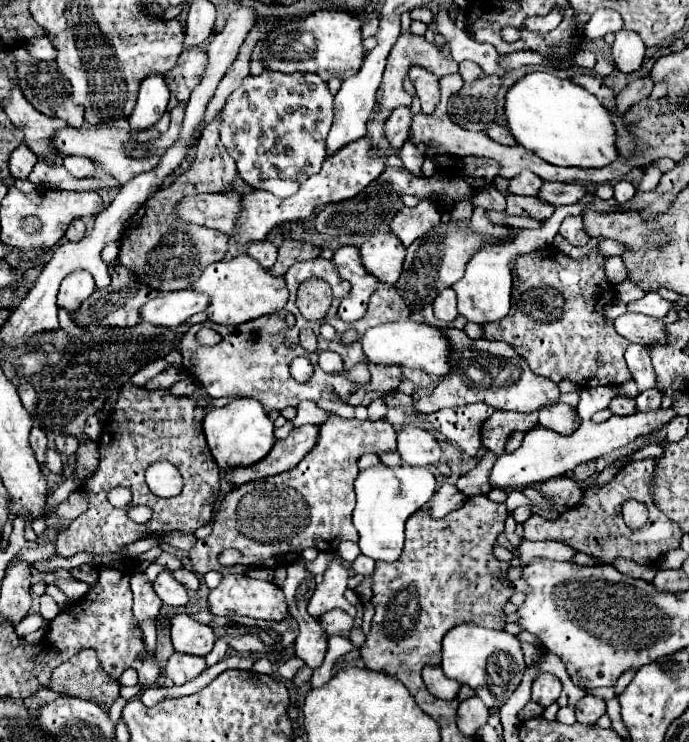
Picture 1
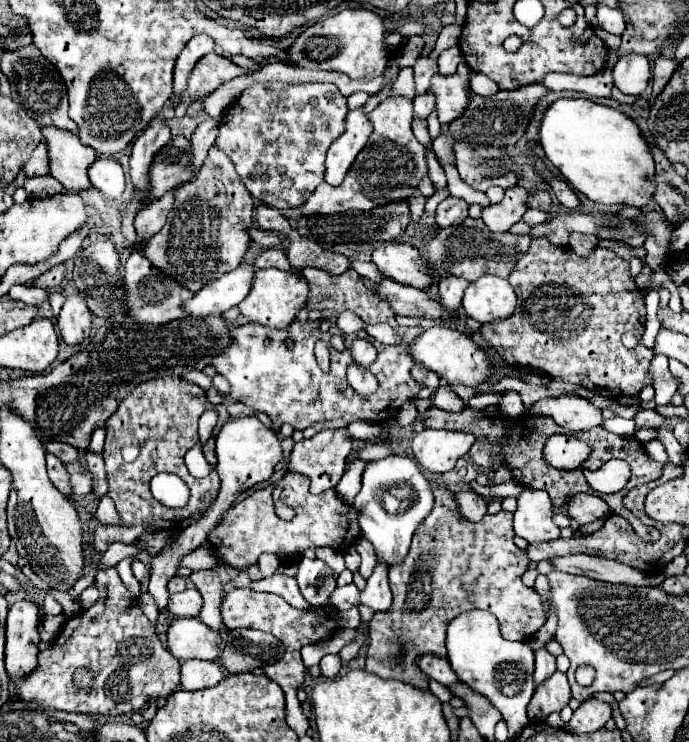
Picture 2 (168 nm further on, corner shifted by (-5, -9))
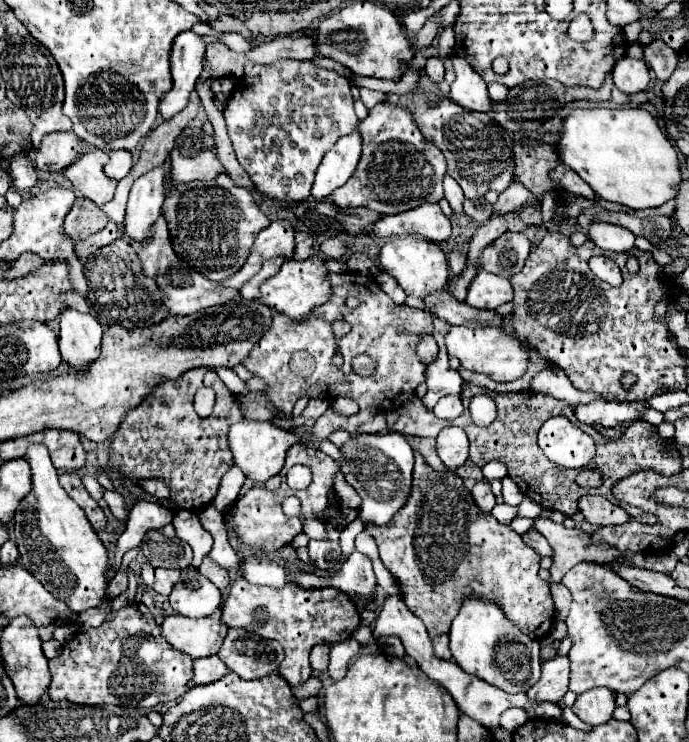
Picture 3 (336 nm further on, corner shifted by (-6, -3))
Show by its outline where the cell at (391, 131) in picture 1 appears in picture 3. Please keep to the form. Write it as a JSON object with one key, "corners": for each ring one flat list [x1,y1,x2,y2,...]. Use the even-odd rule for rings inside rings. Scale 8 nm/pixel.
{"corners":[[437,56,429,58,429,62,427,62,427,66,425,66,425,74,427,74,427,78,429,78,431,82,441,84,441,82,443,82,443,76,445,76,443,62,441,62]]}

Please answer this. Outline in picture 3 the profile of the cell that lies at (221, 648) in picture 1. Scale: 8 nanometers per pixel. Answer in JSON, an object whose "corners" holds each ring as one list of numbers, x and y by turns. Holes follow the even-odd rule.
{"corners":[[205,558,203,564,197,568,197,572,203,574,205,578,209,578,209,580,211,580,211,582,221,590,221,592,227,590,227,586,229,586,229,574,227,574,225,568,221,568,219,564,215,564,213,560]]}

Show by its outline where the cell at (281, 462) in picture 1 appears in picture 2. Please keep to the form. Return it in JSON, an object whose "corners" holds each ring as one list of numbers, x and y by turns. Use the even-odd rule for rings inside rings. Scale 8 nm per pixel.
{"corners":[[346,428,322,430,308,440,304,438,300,442,296,442,288,470,296,470,296,472,308,476,310,478,310,492,320,494,320,492,326,492,330,488,336,488,336,484,340,482,340,478,344,474,346,458,348,458,350,450,352,450,352,436,348,434]]}

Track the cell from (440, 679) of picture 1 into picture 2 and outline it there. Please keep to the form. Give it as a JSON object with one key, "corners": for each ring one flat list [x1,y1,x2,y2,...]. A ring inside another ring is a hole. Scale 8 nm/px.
{"corners":[[424,654,420,660,418,660,418,666,420,670,432,678,432,680,438,680,440,684,444,686,450,686,454,682,458,682,458,676,454,674,454,670,450,668,450,662,446,658,438,658,434,654]]}

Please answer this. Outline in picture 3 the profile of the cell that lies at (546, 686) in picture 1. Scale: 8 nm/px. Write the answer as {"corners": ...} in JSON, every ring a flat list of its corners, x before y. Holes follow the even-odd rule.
{"corners":[[555,656,553,660,543,662,539,682,527,690,529,700,533,702,553,702,559,704,569,688,569,658]]}

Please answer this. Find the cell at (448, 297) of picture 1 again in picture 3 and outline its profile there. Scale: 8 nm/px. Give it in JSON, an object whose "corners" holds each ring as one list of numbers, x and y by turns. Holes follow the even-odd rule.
{"corners":[[451,252,451,256,449,256,449,270,451,270,449,278,461,276,461,272,465,270,465,256,459,254,459,252]]}

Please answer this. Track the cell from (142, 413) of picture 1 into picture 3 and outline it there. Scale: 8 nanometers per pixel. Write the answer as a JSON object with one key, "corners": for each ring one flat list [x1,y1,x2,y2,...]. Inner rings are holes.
{"corners":[[193,368,185,374,181,374,177,380,165,380,165,382,161,382,161,386,157,384,157,388,153,388,153,392,149,392,149,396,137,408,127,412,119,430,111,438,111,454,109,454,111,470,121,474,123,478,131,480,135,486,141,484,141,480,145,480,145,478,161,478,171,490,169,498,161,500,163,506,167,506,171,512,177,512,177,510,201,512,205,506,209,506,213,502,213,498,219,492,223,474,233,466,233,458,231,458,231,452,227,446,227,430,231,424,239,422,241,418,243,416,241,416,235,396,225,388,225,384,219,380,215,370,213,368],[201,386,209,386,217,394,213,414,209,418,199,418,197,412,193,410,193,396]]}

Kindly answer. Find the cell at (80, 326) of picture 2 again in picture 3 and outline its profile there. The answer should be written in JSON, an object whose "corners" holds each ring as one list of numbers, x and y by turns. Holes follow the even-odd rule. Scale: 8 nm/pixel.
{"corners":[[73,308,61,312,59,350,61,358,73,368,85,368,99,356,103,328,93,314,83,314]]}

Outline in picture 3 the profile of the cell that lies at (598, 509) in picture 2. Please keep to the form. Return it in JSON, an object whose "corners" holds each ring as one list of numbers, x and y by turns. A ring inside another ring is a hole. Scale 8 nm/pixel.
{"corners":[[581,496,579,500,579,512,585,516,587,522,597,524,597,526,613,526,613,524,625,524,629,520,629,514,611,504,603,496]]}

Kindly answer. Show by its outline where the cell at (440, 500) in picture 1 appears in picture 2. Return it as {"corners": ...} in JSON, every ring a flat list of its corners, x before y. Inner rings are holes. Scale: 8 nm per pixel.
{"corners":[[472,490,458,492,456,502,458,502,458,508,464,514,464,518,468,518,470,522,480,522,488,510,488,502]]}

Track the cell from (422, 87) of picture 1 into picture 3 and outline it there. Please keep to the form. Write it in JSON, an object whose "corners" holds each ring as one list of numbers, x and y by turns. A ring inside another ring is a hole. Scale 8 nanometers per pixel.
{"corners":[[451,56,453,70,455,70,455,80,451,84,451,94,449,98,455,104,461,104,461,108,469,108,469,112,489,112,491,98,487,92,485,80,461,60,461,56]]}

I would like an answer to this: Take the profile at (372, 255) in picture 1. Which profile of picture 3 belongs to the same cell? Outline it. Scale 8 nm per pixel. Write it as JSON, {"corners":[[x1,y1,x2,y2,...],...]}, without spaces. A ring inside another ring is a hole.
{"corners":[[401,236,401,238,389,240,387,244,383,244,379,252,379,262,383,272,391,274,409,296,417,296,417,298,423,298,431,292,441,290,449,274,449,266,443,250,435,242,423,240,421,236]]}

